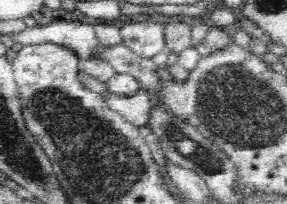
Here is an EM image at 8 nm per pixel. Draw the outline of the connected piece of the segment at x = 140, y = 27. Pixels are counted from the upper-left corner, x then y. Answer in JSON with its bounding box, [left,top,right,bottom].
[121,22,165,60]

